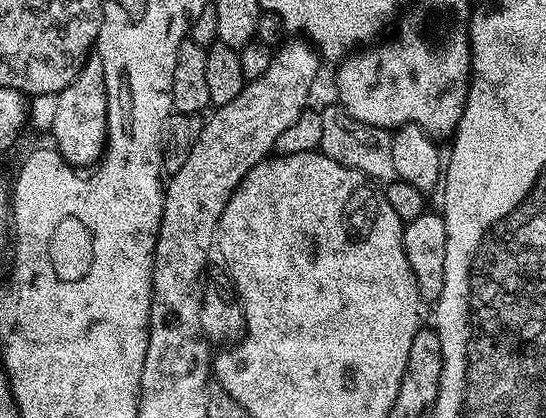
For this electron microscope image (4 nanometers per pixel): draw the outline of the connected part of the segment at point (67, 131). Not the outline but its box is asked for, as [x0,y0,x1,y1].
[50,56,106,167]

